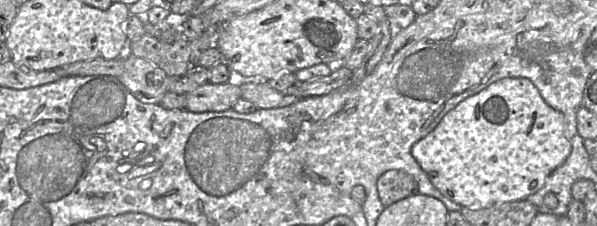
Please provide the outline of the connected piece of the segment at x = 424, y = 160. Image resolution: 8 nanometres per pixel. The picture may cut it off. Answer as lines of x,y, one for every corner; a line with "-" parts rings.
505,77
463,100
450,110
433,131
413,145
411,153
441,194
462,207
483,209
504,202
527,200
530,195
543,187
547,176
566,161
571,150
572,146
568,140
568,130
566,129
563,113
547,104
530,79
525,77

